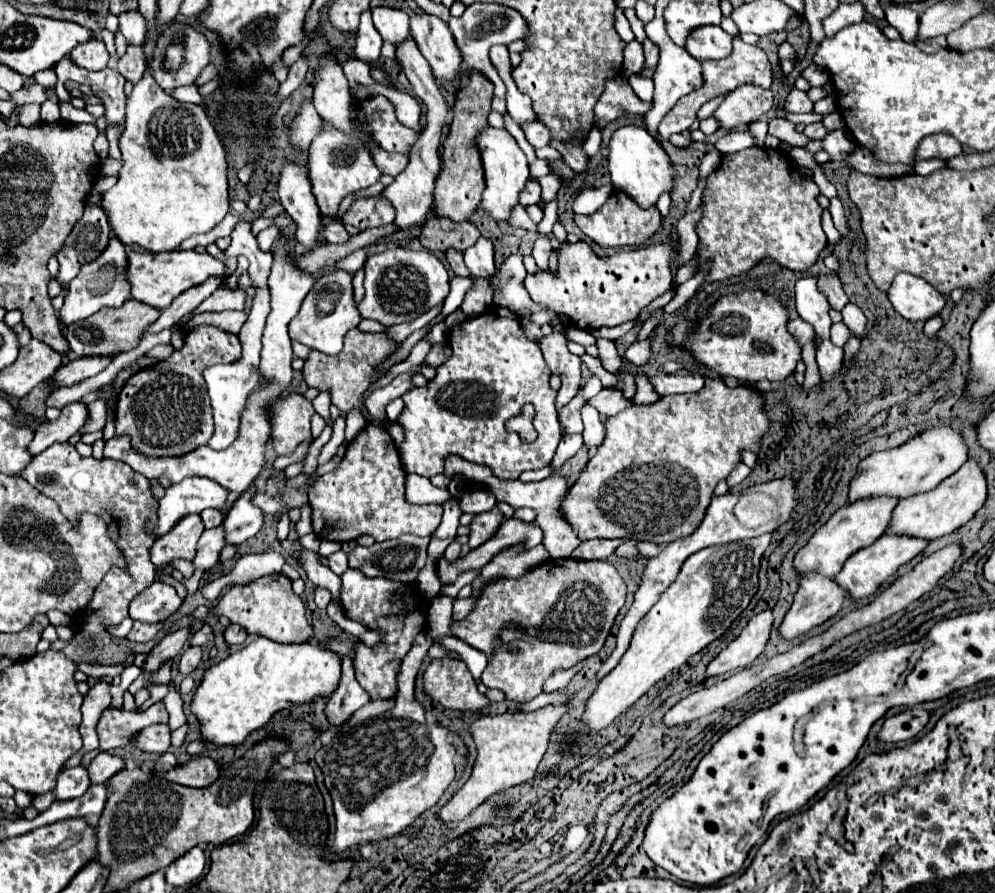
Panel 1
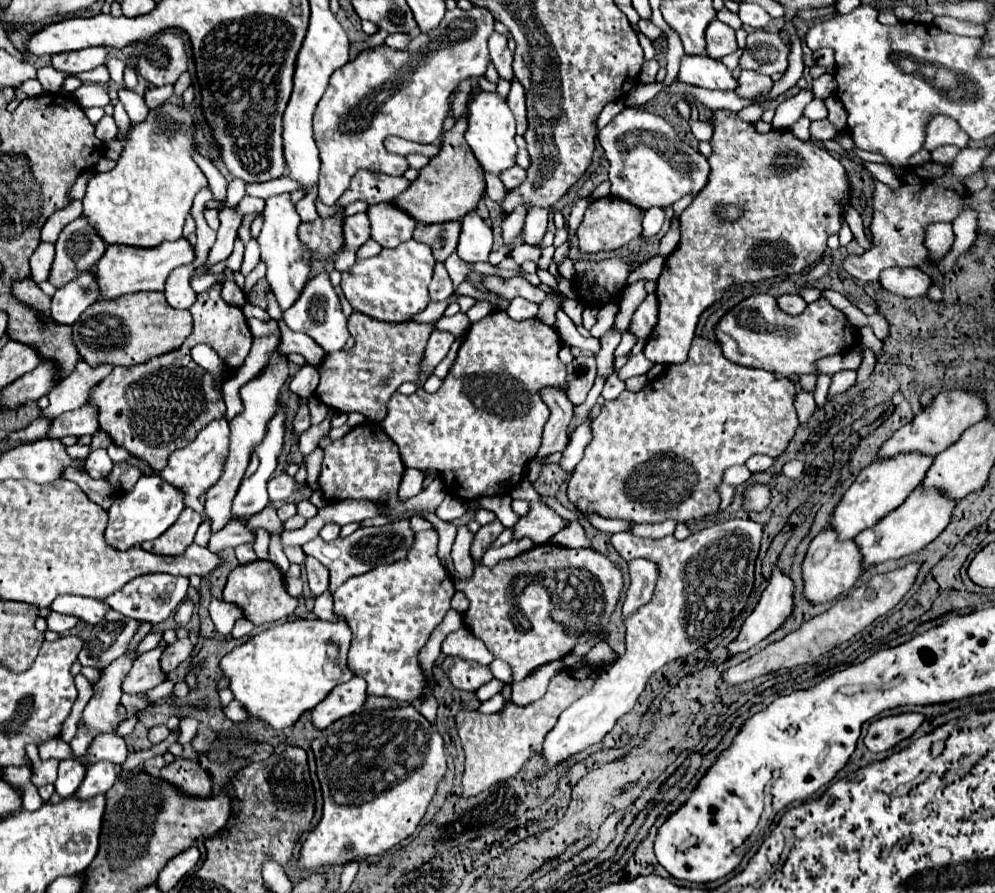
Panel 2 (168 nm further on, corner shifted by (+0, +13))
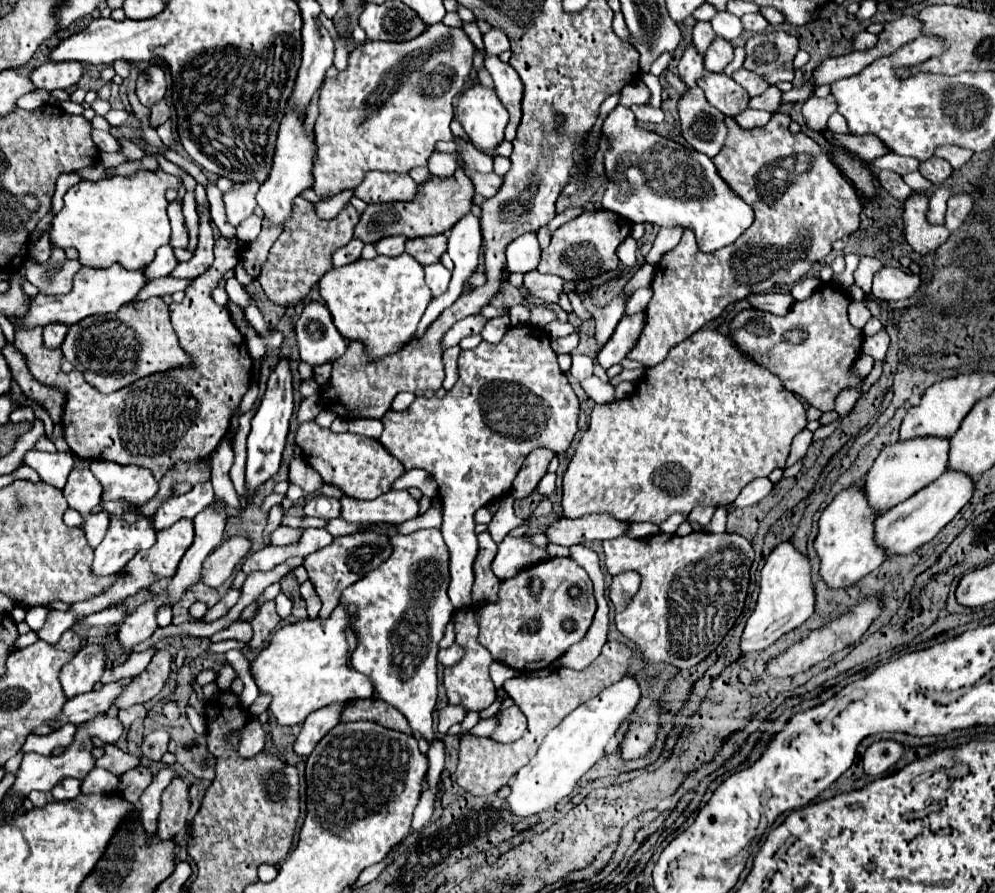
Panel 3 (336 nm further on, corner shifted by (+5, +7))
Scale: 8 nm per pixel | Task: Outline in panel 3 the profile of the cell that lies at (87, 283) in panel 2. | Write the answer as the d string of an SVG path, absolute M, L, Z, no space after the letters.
M51 323L49 327L43 329L43 345L47 349L55 349L55 347L59 347L63 343L65 335L67 335L67 327L61 327L57 323Z

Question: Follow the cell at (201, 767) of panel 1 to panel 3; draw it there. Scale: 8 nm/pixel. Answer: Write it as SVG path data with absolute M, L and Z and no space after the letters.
M175 777L171 785L163 791L161 797L161 815L159 815L159 829L157 837L163 841L173 839L179 831L187 831L187 813L189 813L189 785Z

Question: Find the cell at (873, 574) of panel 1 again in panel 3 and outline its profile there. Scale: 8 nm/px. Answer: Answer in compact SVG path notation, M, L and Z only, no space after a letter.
M945 471L939 479L935 479L933 483L929 483L927 487L923 487L909 499L901 501L899 505L895 505L877 519L875 523L877 541L883 547L887 547L889 555L907 555L915 551L917 547L929 543L969 503L973 491L975 481L969 475L961 471Z

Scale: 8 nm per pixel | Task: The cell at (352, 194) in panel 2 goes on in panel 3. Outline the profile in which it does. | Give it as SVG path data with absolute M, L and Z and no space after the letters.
M369 173L355 189L355 197L365 203L389 203L389 201L413 201L417 195L417 183L409 175L399 173Z

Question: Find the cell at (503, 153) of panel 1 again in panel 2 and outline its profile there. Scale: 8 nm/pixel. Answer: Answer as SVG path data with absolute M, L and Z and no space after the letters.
M480 91L468 105L466 141L472 147L476 159L484 167L484 171L488 171L488 173L498 177L502 171L506 171L506 169L516 165L518 145L516 145L514 137L516 137L516 121L514 121L512 111L508 109L506 101L498 93Z

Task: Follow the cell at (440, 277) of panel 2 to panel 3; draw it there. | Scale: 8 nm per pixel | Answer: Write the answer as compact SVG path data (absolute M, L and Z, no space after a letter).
M441 261L425 267L425 281L427 281L427 285L429 285L429 289L433 291L435 297L439 297L447 291L449 279L451 279L451 271L445 269Z

